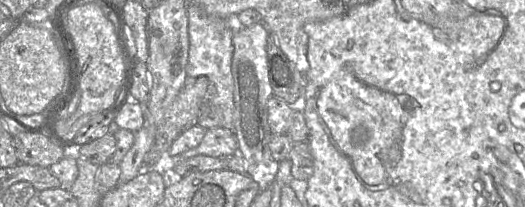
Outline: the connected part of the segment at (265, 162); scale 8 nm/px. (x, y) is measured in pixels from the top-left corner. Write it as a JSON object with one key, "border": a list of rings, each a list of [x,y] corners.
{"border":[[[257,23],[246,27],[241,27],[233,33],[233,56],[231,63],[232,76],[234,81],[234,115],[233,131],[238,141],[239,154],[246,160],[247,175],[257,184],[260,191],[271,186],[278,172],[279,162],[273,159],[269,142],[273,136],[267,119],[267,102],[273,97],[273,91],[270,84],[268,61],[266,54],[266,44],[269,36],[269,30],[264,23]]]}

